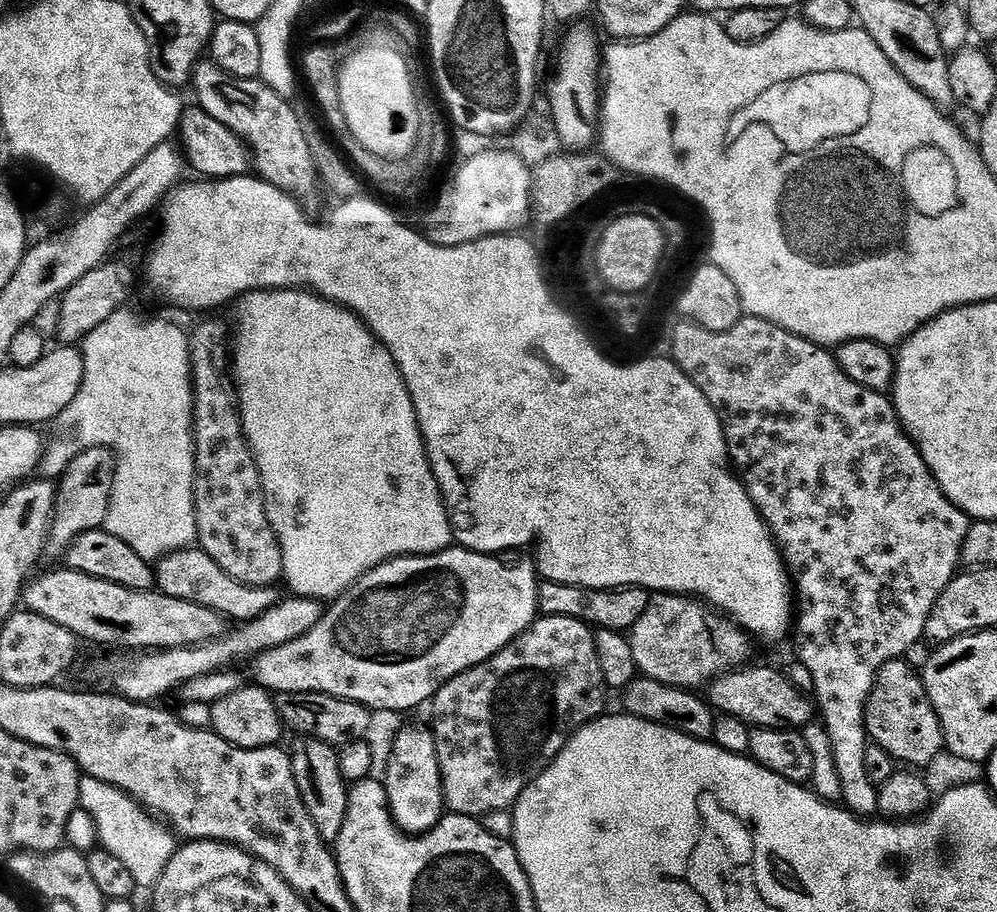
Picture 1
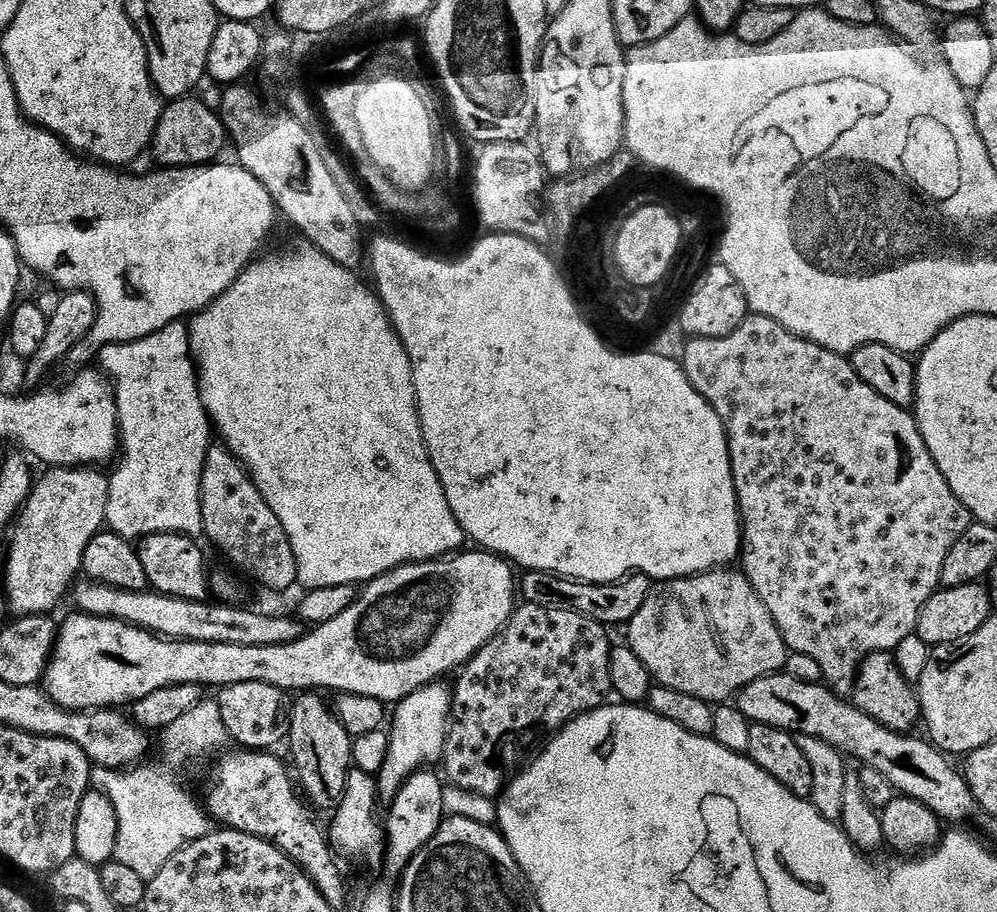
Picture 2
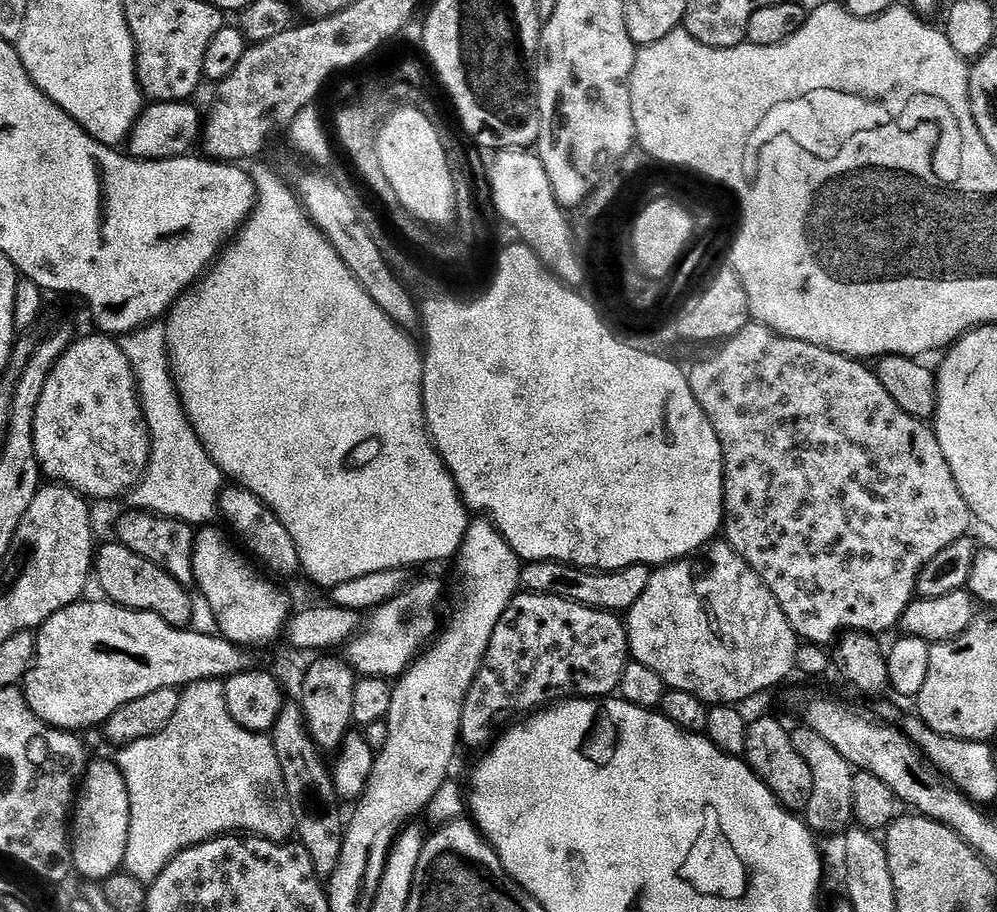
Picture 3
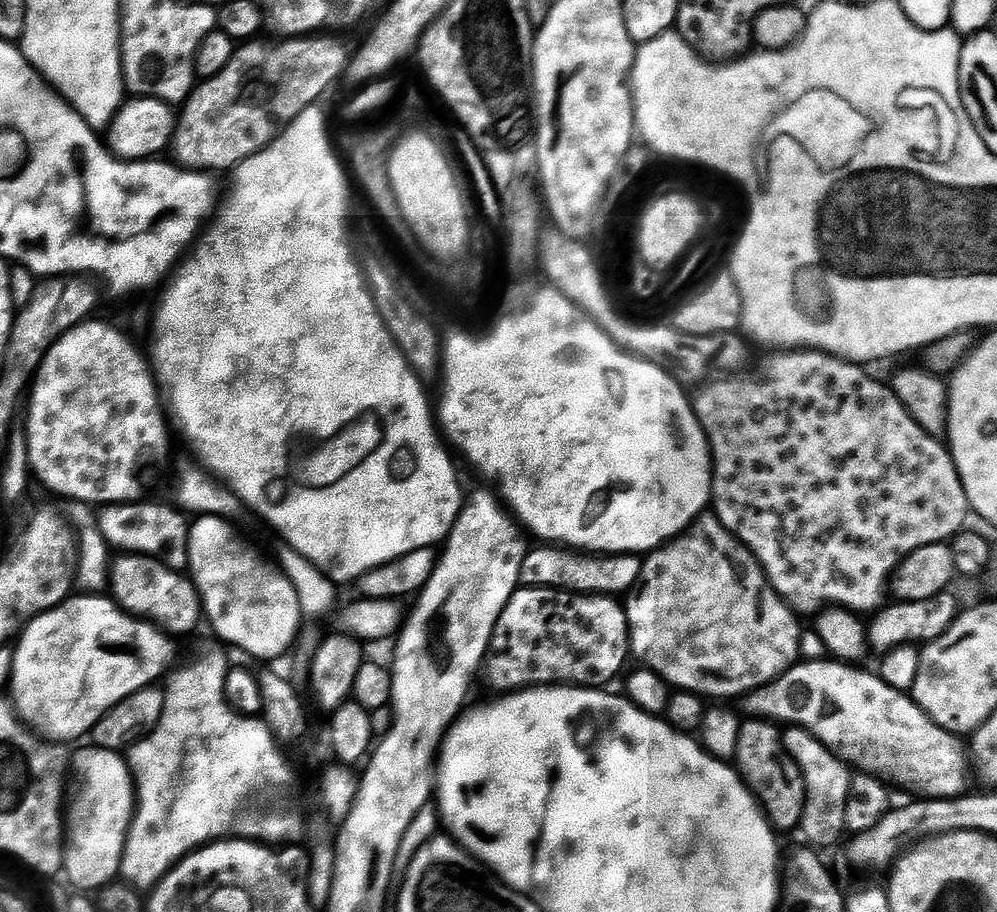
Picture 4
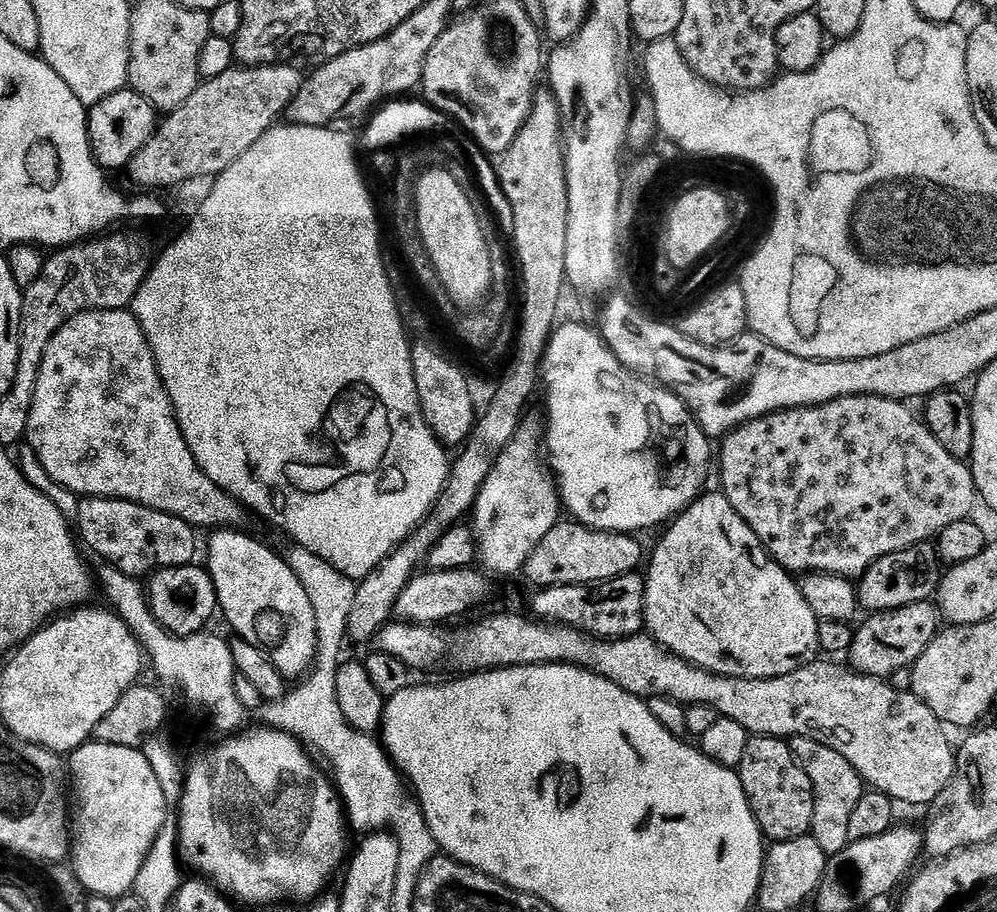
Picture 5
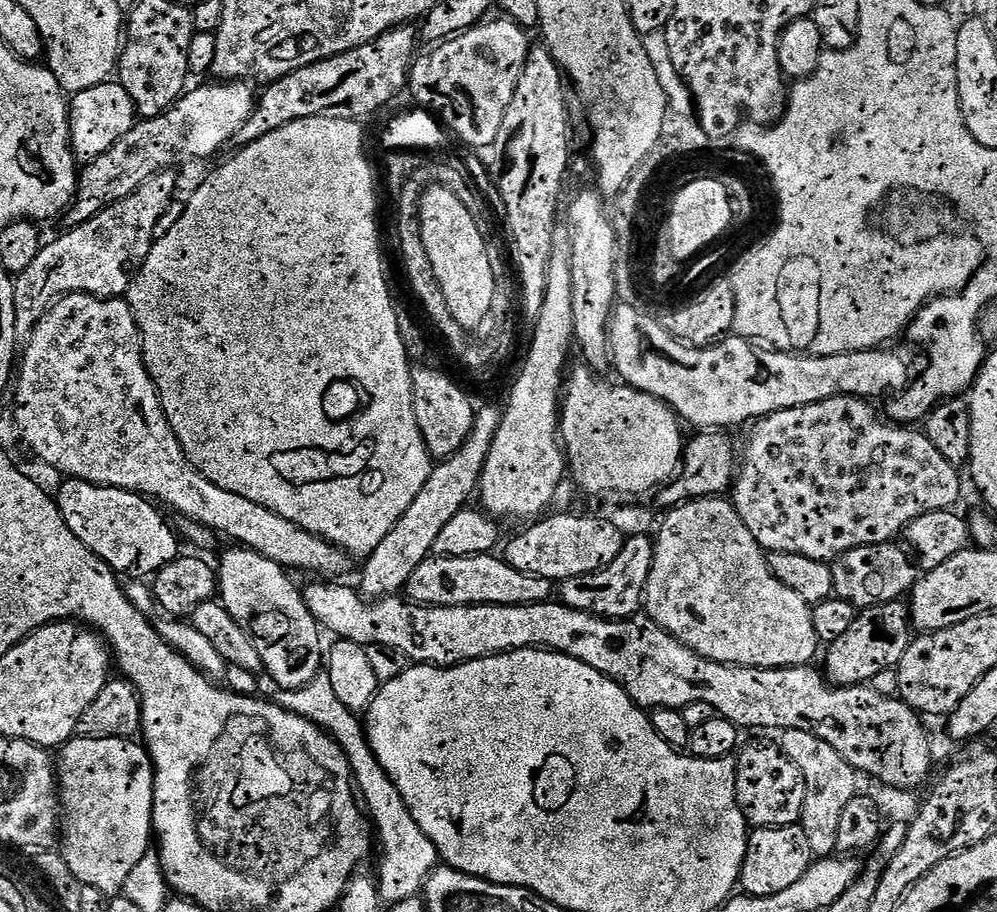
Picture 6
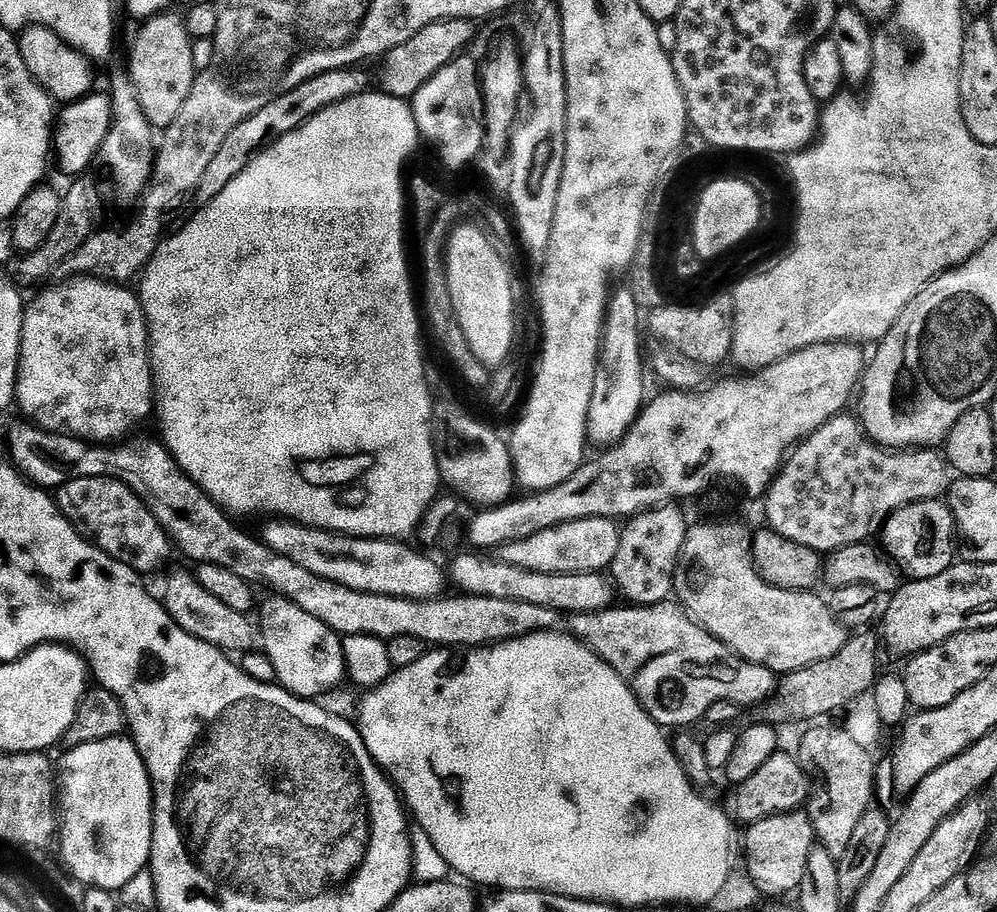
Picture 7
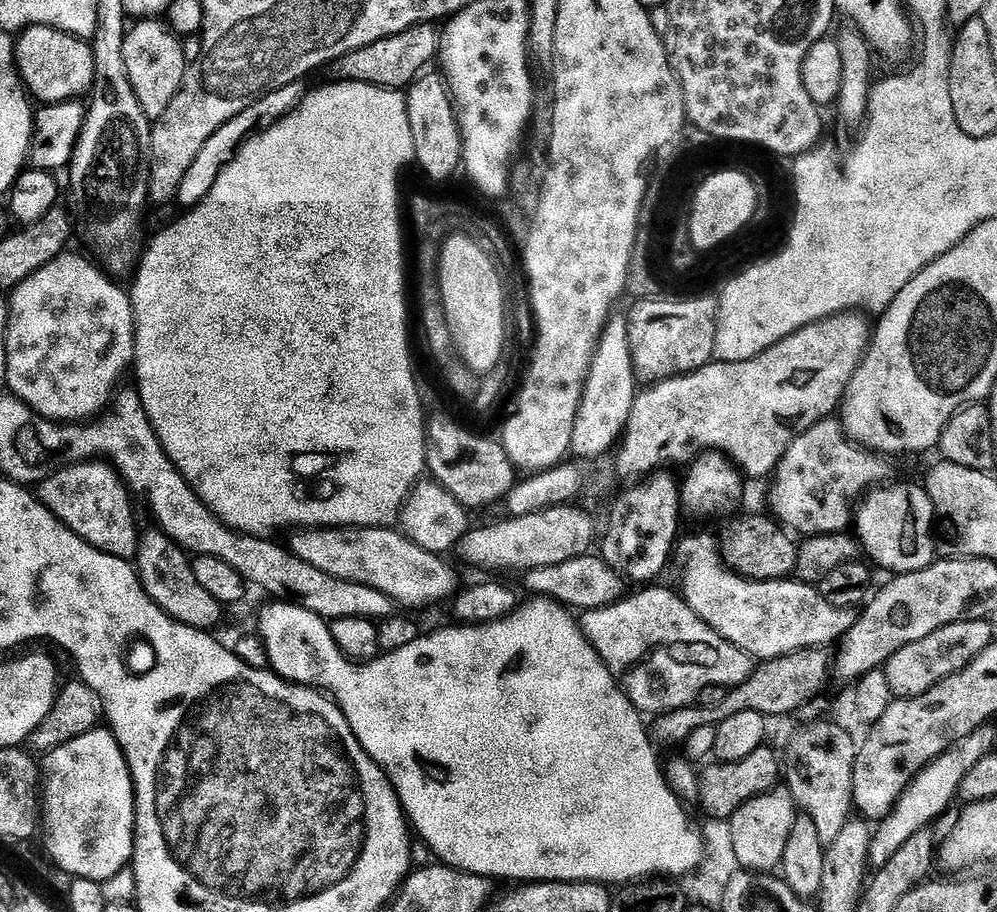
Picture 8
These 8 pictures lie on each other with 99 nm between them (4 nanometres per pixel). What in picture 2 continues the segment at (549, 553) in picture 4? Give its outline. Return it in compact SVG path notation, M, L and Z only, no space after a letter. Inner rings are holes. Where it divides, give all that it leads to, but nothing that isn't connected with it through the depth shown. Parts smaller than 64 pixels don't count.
M525 571L518 580L518 592L523 603L570 610L586 618L594 618L605 626L627 625L634 618L634 614L642 610L642 602L646 602L653 587L653 581L649 577L639 574L609 584L588 584L585 580L571 580L568 576L559 576L553 572Z

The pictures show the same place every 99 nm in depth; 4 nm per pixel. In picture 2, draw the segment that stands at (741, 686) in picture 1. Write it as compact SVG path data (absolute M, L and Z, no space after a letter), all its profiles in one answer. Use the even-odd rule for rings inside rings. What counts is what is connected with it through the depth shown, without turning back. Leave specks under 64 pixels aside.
M787 671L775 672L773 676L750 682L750 686L735 697L734 704L752 724L774 726L796 736L822 738L822 742L834 746L845 757L861 760L863 767L873 767L882 773L899 795L922 802L922 806L929 808L942 822L949 820L952 823L949 825L960 826L963 820L978 816L976 799L964 780L963 771L957 765L955 768L953 761L935 748L931 740L886 730L886 726L874 722L870 714L862 714L855 704L836 695L823 683L798 682L798 678L789 676Z

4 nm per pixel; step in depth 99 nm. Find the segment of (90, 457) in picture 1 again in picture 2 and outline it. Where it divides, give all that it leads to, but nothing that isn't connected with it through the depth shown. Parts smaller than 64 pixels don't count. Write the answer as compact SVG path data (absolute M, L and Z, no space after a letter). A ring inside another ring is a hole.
M92 466L83 468L49 467L44 477L32 486L28 503L24 505L14 526L16 537L8 548L8 561L4 564L3 595L8 597L8 607L16 616L42 616L55 613L60 599L73 591L84 566L86 546L105 527L108 501L107 475Z

